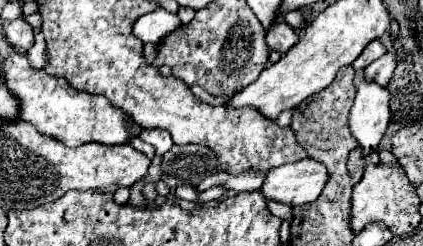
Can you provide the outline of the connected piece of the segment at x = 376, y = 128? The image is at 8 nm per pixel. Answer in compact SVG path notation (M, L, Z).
M363 70L355 74L357 96L349 114L351 134L359 140L363 152L373 152L383 138L389 124L389 100L391 94L377 82L367 82Z

